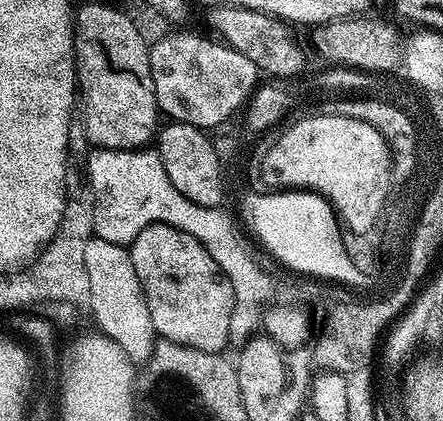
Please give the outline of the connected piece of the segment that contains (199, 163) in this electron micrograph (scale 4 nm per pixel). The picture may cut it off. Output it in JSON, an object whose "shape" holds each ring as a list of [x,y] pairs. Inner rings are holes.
{"shape":[[[169,121],[166,124],[156,136],[155,150],[163,161],[163,169],[167,169],[167,177],[171,177],[171,185],[175,185],[175,189],[179,189],[179,193],[183,193],[183,197],[195,205],[221,207],[227,194],[226,188],[220,184],[220,165],[213,139],[205,136],[208,134],[202,128],[193,127],[190,123]]]}

